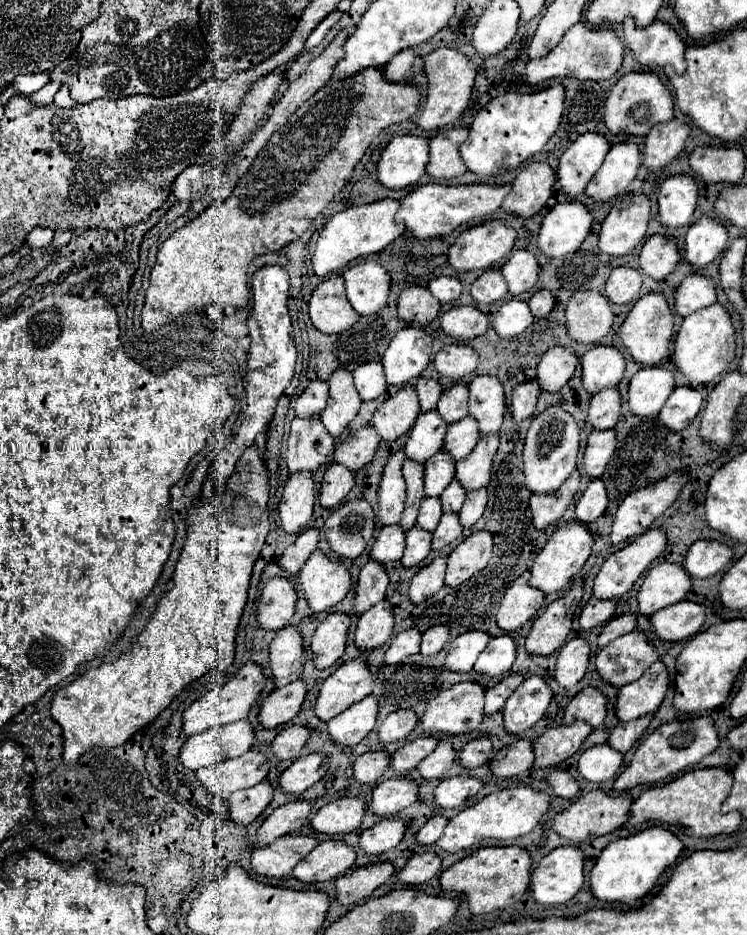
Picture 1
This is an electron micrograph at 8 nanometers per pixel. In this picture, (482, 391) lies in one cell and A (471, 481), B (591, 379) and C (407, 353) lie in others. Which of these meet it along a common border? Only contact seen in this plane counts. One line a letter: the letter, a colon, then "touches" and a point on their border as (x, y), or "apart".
A: touches (488, 435)
B: apart
C: apart

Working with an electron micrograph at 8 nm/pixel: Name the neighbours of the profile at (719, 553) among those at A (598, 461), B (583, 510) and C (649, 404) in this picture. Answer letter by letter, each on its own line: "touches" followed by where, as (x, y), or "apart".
A: apart
B: apart
C: apart

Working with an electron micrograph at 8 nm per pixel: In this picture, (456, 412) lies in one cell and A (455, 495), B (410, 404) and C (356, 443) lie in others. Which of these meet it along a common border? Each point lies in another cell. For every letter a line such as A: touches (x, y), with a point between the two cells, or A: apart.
A: apart
B: apart
C: apart

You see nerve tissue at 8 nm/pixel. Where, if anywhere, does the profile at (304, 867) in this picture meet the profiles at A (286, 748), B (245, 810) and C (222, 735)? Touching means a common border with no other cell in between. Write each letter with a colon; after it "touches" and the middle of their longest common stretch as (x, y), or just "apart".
A: apart
B: apart
C: apart

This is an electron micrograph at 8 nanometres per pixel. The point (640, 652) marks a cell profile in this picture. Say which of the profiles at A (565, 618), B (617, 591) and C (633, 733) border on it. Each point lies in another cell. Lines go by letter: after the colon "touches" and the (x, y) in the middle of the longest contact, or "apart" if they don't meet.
A: apart
B: apart
C: apart

